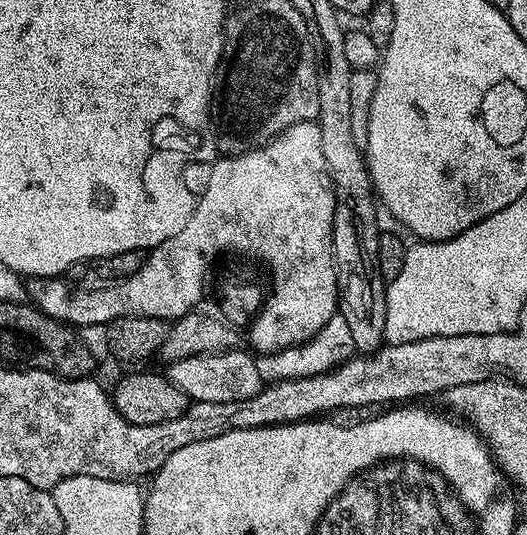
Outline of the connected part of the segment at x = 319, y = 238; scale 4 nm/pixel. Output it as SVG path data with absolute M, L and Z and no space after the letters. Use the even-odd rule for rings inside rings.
M317 122L297 123L262 147L234 153L238 155L230 155L227 159L219 158L209 168L210 180L206 183L206 192L197 200L190 224L180 229L176 237L168 237L168 241L153 247L146 255L146 264L136 273L109 285L75 285L66 277L34 277L28 283L28 295L33 306L48 317L59 319L75 329L101 323L109 325L125 315L177 321L189 313L194 299L198 299L198 287L204 286L202 271L206 271L206 263L214 259L214 251L234 247L234 251L266 255L266 263L274 263L274 271L278 271L278 291L274 291L274 299L270 299L266 315L260 315L249 328L249 346L255 352L269 353L307 343L324 329L324 325L328 325L340 307L338 264L334 258L334 182L330 180L330 170L324 159L321 133L322 128Z

